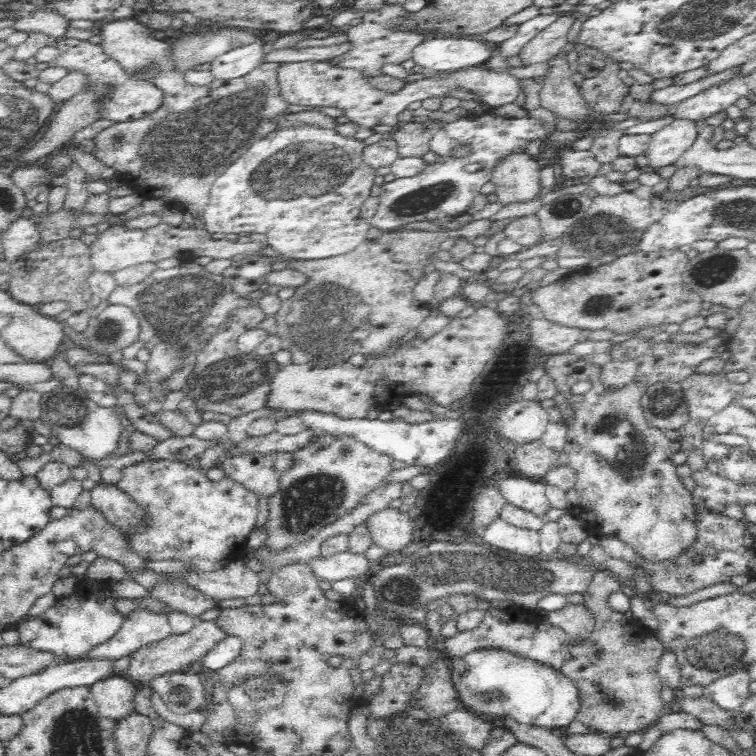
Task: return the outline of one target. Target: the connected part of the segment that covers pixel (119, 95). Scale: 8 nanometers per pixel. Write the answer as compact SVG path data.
M75 38L62 39L55 44L60 54L49 62L52 67L62 67L68 72L78 71L86 75L84 89L100 95L100 108L98 108L98 118L114 120L114 122L128 122L140 120L152 112L156 112L163 103L163 92L148 80L136 80L113 58L104 54L100 45L90 43Z

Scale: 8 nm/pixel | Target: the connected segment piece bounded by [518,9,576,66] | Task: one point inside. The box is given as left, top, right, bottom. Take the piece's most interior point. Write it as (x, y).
(552, 38)

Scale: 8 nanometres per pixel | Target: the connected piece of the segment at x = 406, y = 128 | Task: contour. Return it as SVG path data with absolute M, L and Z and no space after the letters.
M429 120L424 123L408 122L399 124L391 137L397 143L399 158L421 158L431 151L429 143L435 134L441 129L443 123Z

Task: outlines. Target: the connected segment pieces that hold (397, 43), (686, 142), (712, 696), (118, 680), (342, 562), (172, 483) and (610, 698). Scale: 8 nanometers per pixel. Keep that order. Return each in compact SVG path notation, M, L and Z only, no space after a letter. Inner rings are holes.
M385 3L382 8L378 10L370 10L370 12L363 12L358 9L348 9L329 18L328 27L337 29L345 24L349 24L354 18L361 18L359 25L351 26L347 30L348 46L345 51L338 56L329 58L328 61L332 65L343 66L344 68L354 68L363 73L364 76L372 77L383 74L380 71L382 66L386 64L402 64L406 60L412 59L412 54L415 46L418 46L423 40L424 35L416 33L416 30L391 30L391 21L394 17L404 16L407 9L402 5L393 5Z
M674 119L669 125L651 134L645 153L648 165L654 169L672 166L697 140L695 121Z
M740 668L703 689L703 698L716 704L722 711L740 712L741 705L751 696L747 668Z
M113 675L96 682L91 687L91 694L101 717L117 721L135 713L134 700L137 690L126 676Z
M348 550L328 558L318 556L309 562L316 578L330 583L373 573L370 565L371 562L365 554L354 554Z
M144 460L139 463L121 468L121 473L122 477L115 485L118 488L123 489L124 492L130 493L130 495L134 497L134 501L138 501L138 505L146 507L146 515L150 517L148 524L146 524L146 531L142 532L142 534L134 534L134 536L122 534L124 535L125 540L131 544L131 547L135 549L135 552L139 552L140 556L146 557L148 561L180 560L180 562L190 565L189 570L186 570L185 572L216 572L218 570L222 570L222 568L224 568L229 562L235 561L238 558L244 559L247 556L248 552L245 548L246 538L248 538L248 534L252 532L252 529L255 528L256 518L258 518L258 497L256 496L256 493L244 488L244 486L240 485L240 483L236 483L234 479L230 479L226 476L217 482L210 481L206 477L205 472L202 472L195 463L191 464L184 461L180 461L178 463L155 463Z
M598 569L593 574L588 592L581 594L595 623L592 635L582 643L572 644L560 670L563 676L573 681L579 693L581 708L576 719L609 736L644 731L659 720L665 705L661 698L664 687L657 676L665 652L663 645L654 635L638 634L644 632L642 625L632 624L624 613L608 607L610 594L619 590L621 582L616 575L604 570Z

